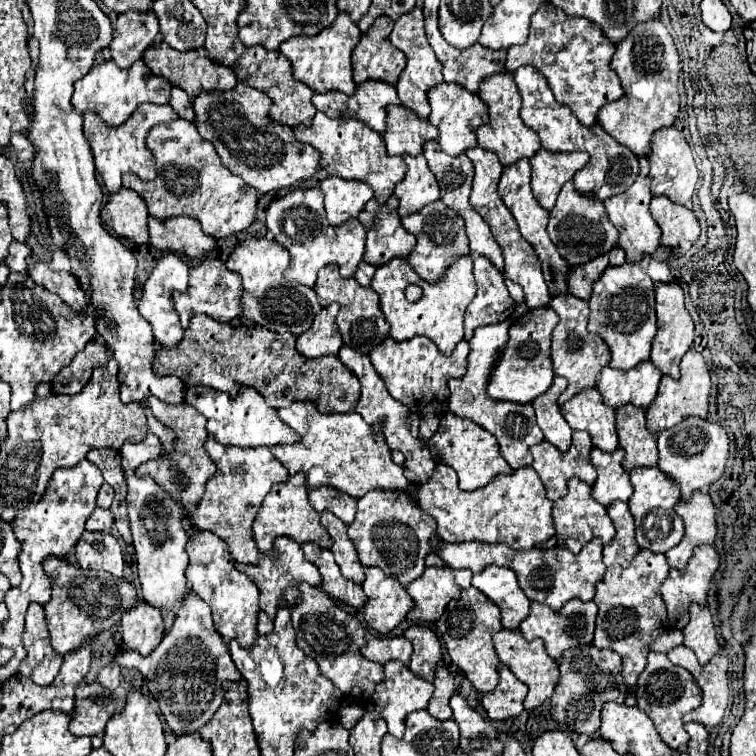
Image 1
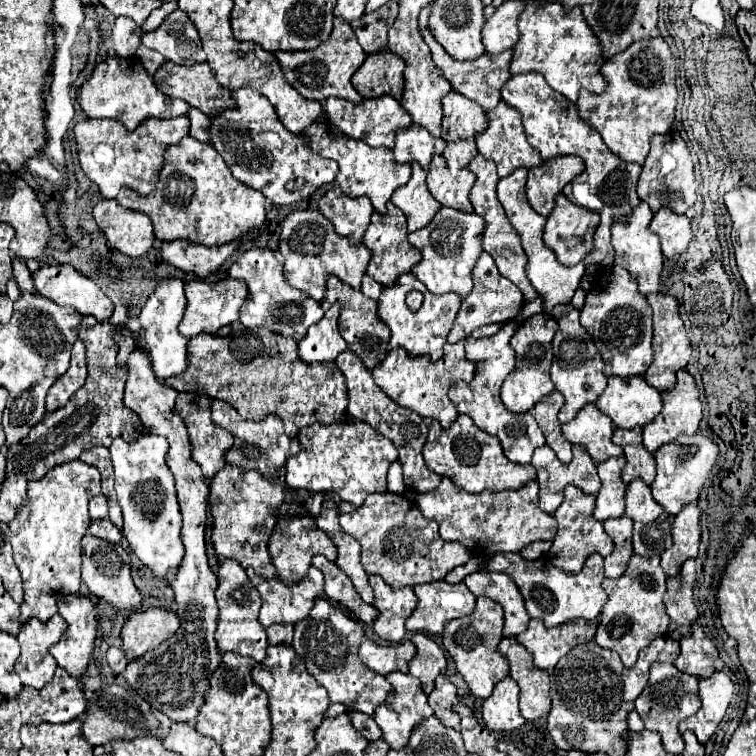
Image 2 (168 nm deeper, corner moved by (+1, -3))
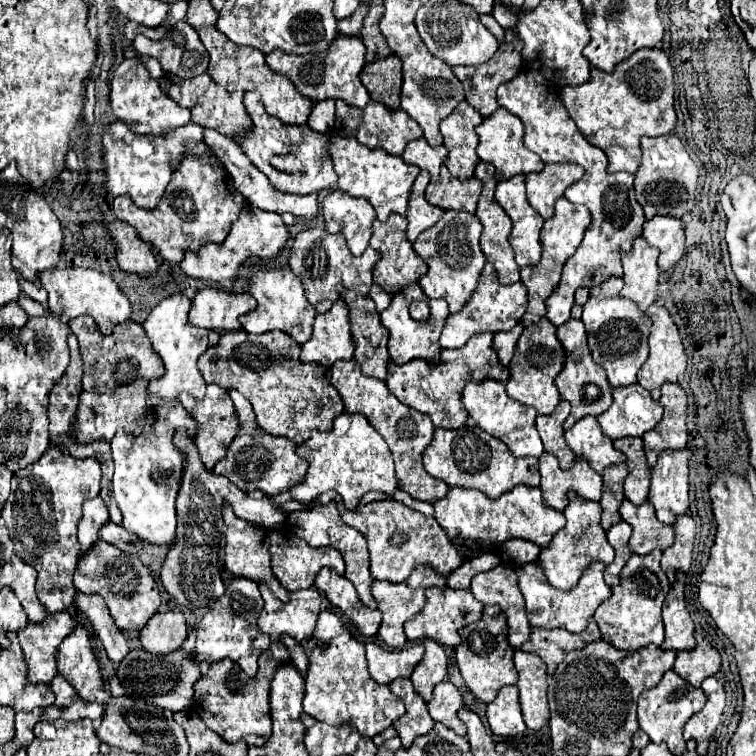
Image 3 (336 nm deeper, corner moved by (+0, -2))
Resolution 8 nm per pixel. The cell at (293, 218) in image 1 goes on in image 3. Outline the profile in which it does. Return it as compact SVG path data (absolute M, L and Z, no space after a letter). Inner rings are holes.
M306 227L294 237L288 263L290 269L296 273L296 277L300 277L306 297L314 305L314 309L318 313L326 313L338 299L336 285L342 285L344 289L354 289L360 295L368 295L372 285L372 267L376 265L378 259L380 255L370 247L360 257L354 257L342 235L338 233L332 235L322 227Z

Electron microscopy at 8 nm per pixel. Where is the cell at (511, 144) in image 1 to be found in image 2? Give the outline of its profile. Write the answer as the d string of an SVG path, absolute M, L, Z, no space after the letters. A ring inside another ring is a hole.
M499 102L499 106L495 110L491 110L487 114L487 118L489 118L487 128L483 132L475 134L475 140L477 140L479 154L483 158L487 158L487 160L493 160L497 164L499 178L509 176L517 168L527 168L529 170L529 168L535 168L535 166L543 164L543 158L539 156L539 152L533 150L529 146L529 142L525 140L525 132L523 132L523 124L521 124L521 114L515 112L515 108L511 108L505 102Z

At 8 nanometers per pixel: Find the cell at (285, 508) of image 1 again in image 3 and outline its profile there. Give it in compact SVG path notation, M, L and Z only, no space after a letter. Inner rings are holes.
M282 539L280 543L270 545L270 553L274 577L288 591L310 587L320 567L332 567L340 575L344 573L342 555L334 547L310 547L303 540L290 543L288 539Z

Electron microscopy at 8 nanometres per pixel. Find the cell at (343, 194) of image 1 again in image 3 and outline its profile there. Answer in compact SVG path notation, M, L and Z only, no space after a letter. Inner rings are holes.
M334 189L322 201L322 215L330 233L342 233L354 255L362 255L370 245L374 207L366 199L348 197L348 193Z

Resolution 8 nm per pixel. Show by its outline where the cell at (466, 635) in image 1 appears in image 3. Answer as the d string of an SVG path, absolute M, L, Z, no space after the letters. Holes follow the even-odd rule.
M484 605L482 619L460 629L460 645L456 645L456 663L460 673L470 687L470 691L484 703L490 703L502 685L512 685L518 681L514 667L514 649L508 643L508 625L500 605Z

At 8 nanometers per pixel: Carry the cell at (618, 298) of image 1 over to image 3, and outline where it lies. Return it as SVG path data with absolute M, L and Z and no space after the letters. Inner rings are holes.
M608 277L598 287L592 287L582 313L592 357L606 371L612 387L636 383L636 375L648 359L648 335L652 325L650 317L646 317L636 303L620 297L622 287L622 277Z

